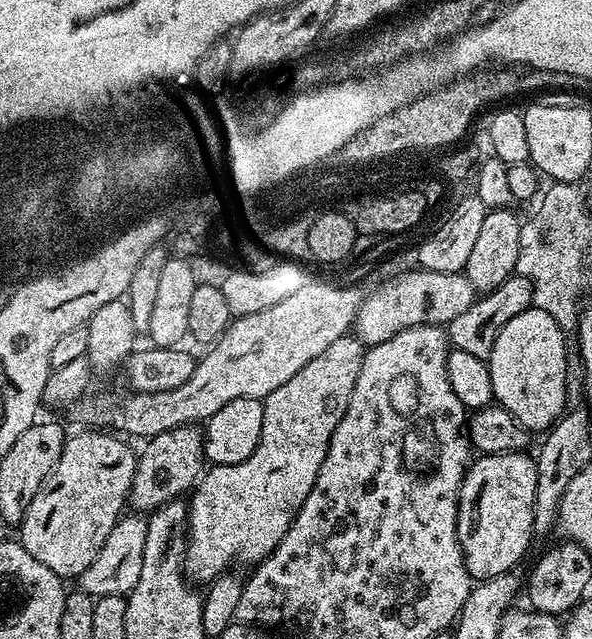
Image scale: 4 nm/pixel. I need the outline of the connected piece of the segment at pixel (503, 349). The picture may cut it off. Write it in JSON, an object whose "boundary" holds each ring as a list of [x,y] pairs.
{"boundary":[[[535,306],[524,310],[524,314],[516,314],[508,326],[500,330],[496,342],[492,346],[492,354],[488,357],[490,365],[490,377],[492,378],[492,390],[494,400],[516,422],[520,422],[531,434],[545,433],[567,411],[565,402],[565,358],[568,349],[567,333],[562,332],[551,315],[546,314]]]}

